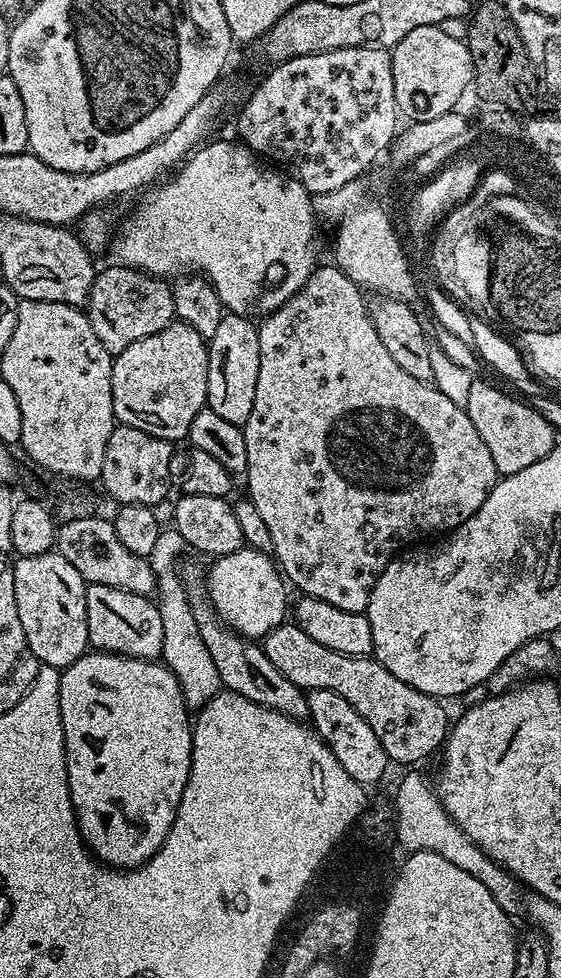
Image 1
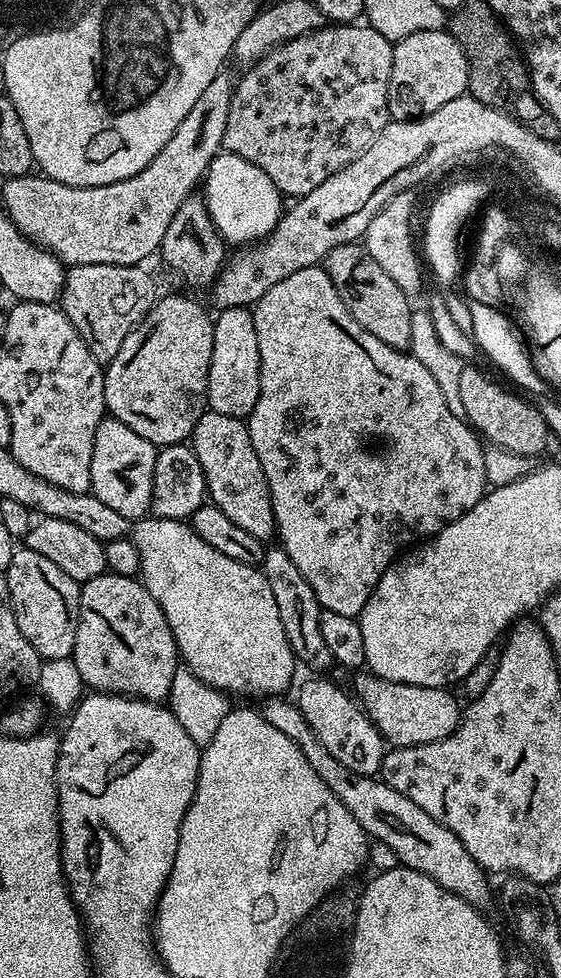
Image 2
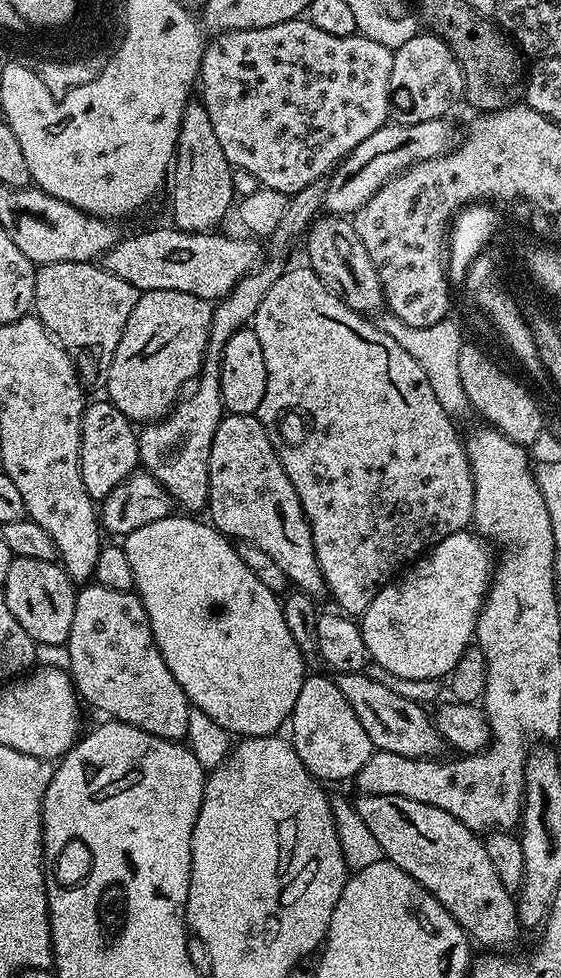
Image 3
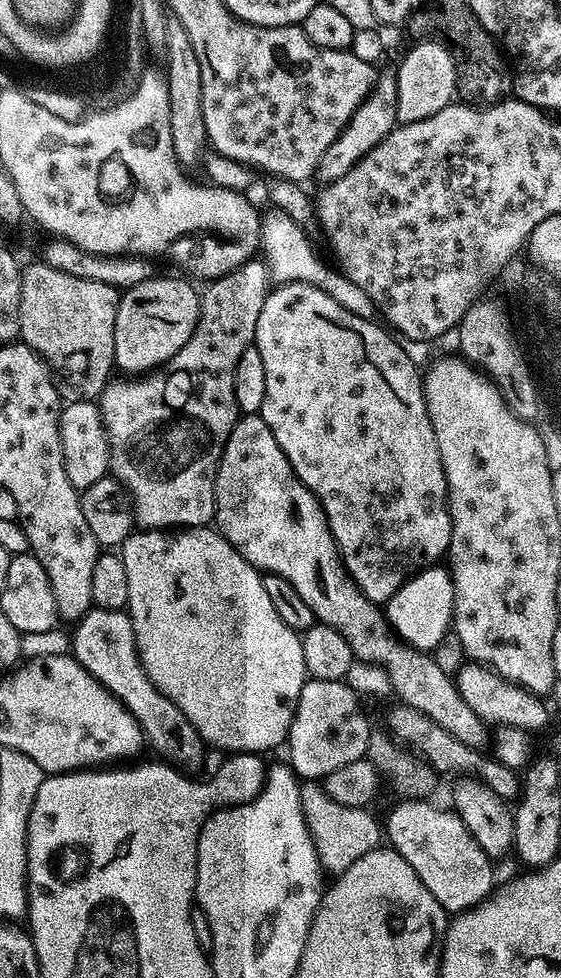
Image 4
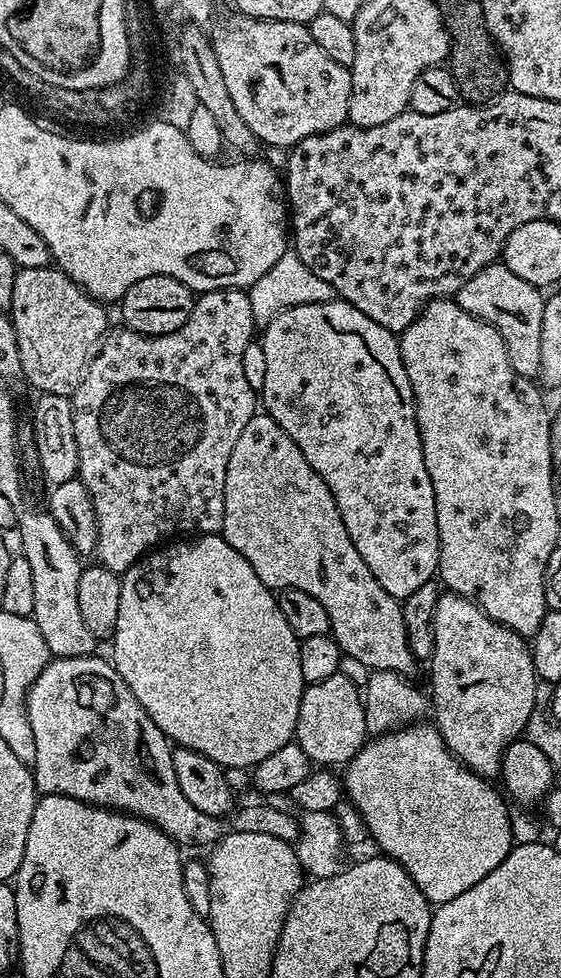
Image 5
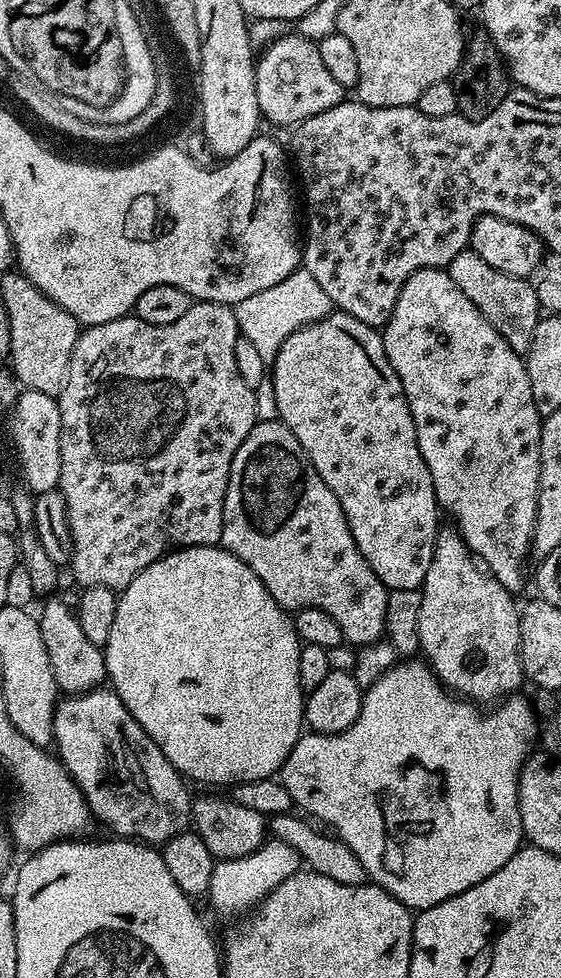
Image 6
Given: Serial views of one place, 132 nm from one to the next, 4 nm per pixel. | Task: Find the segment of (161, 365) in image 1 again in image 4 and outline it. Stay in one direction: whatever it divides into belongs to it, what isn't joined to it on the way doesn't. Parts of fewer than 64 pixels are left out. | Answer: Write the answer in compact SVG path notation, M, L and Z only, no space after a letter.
M153 274L148 279L138 282L138 286L130 286L120 292L118 314L114 314L115 363L119 367L121 364L124 368L151 369L174 355L188 341L200 317L201 293L198 288L196 292L195 286L197 287L197 285L191 279L180 276Z

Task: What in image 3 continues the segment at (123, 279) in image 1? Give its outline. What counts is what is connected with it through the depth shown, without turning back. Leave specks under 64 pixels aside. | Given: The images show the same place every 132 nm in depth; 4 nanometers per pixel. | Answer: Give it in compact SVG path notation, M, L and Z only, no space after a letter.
M67 260L41 264L36 269L36 302L34 314L47 332L56 337L76 368L85 389L103 389L108 382L114 350L126 330L126 318L138 302L140 293L130 282L122 282L99 263Z

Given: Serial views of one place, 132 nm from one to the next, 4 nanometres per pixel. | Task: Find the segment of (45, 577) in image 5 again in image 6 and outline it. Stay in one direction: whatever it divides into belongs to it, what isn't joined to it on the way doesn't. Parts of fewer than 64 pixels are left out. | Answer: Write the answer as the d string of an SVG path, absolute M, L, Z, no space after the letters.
M48 598L38 612L42 642L46 646L46 654L50 654L50 670L56 679L57 689L64 694L90 692L105 683L108 671L104 661L104 649L86 638L85 631L79 625L79 618L73 605L64 600Z

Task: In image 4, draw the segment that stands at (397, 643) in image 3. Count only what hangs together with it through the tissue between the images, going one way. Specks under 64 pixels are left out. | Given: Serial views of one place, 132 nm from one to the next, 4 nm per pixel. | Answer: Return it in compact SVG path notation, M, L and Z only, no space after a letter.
M444 566L423 568L388 599L386 615L393 631L408 644L414 645L421 652L431 653L437 640L449 631L452 623L452 603L454 590L452 577Z

